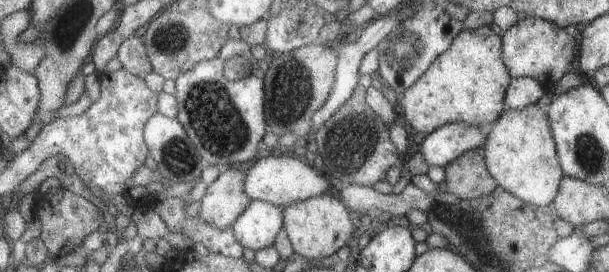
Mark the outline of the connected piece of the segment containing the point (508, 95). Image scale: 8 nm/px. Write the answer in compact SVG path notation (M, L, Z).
M510 77L504 94L504 104L511 110L525 108L535 104L543 93L545 87L539 81L529 77Z

